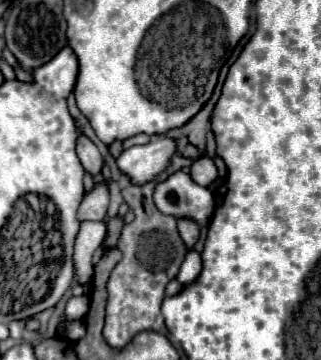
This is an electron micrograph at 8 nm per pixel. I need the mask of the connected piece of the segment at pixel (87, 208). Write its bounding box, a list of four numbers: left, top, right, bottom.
[79,183,109,221]

